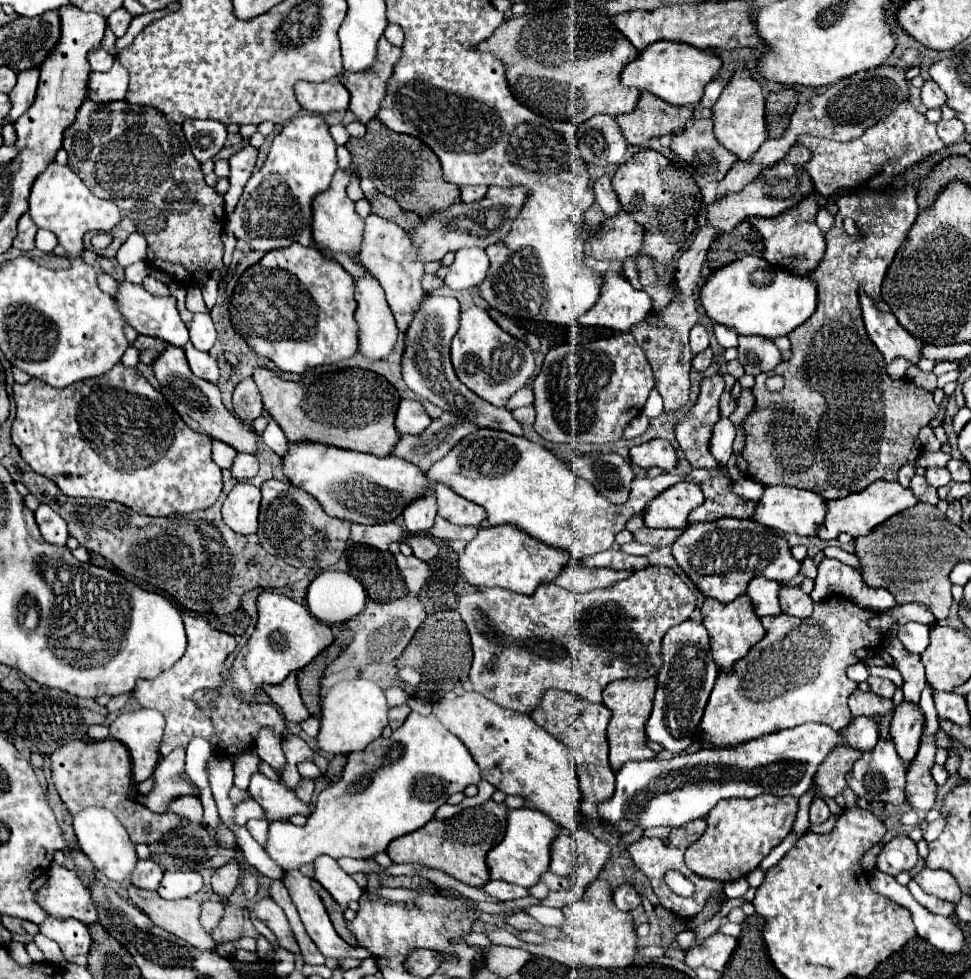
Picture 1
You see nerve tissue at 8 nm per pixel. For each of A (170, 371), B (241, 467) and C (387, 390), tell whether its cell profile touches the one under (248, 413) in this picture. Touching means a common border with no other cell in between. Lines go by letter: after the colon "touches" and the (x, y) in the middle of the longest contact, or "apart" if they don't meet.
A: touches (240, 419)
B: apart
C: touches (259, 391)

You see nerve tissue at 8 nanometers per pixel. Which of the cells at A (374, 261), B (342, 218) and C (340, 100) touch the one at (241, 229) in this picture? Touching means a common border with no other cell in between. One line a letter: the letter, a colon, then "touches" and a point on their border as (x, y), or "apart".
A: apart
B: touches (312, 205)
C: touches (314, 112)

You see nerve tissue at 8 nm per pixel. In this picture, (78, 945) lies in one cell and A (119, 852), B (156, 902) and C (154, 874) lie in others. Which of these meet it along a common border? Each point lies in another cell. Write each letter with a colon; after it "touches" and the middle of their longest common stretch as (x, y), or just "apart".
A: apart
B: apart
C: apart

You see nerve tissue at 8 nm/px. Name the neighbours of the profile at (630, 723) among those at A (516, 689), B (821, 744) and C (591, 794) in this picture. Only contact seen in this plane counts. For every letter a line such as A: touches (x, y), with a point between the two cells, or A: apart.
A: touches (620, 679)
B: touches (636, 760)
C: touches (607, 736)

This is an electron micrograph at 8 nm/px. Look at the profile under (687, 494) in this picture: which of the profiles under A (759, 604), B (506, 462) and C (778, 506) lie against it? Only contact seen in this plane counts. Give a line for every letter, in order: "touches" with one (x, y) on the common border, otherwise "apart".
A: apart
B: touches (663, 491)
C: apart

